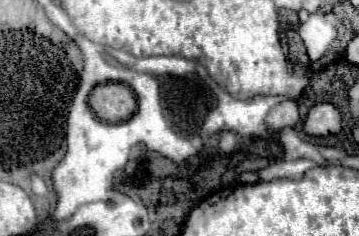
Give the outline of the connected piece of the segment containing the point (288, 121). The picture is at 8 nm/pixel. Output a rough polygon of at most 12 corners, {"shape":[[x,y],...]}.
{"shape":[[288,100],[276,104],[266,124],[276,136],[282,128],[300,122],[298,104]]}

